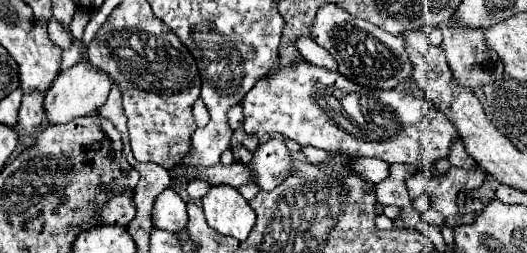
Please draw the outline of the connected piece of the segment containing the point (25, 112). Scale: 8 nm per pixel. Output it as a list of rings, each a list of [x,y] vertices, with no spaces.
[[[28,91],[22,95],[20,119],[18,119],[18,127],[16,127],[22,135],[32,137],[36,133],[36,127],[40,127],[44,123],[42,101],[44,101],[42,91]]]

